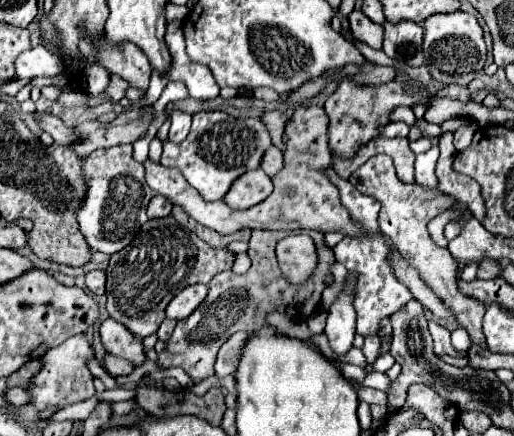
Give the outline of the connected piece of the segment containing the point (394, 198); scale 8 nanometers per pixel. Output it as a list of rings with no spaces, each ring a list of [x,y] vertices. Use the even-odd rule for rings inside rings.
[[[371,156],[363,166],[359,166],[351,174],[349,182],[361,194],[369,194],[369,196],[373,196],[381,202],[379,228],[385,234],[385,238],[389,240],[389,244],[409,262],[409,266],[417,268],[421,278],[425,278],[425,284],[433,292],[437,292],[437,296],[441,296],[441,300],[445,300],[445,306],[453,312],[457,324],[463,326],[469,332],[471,344],[481,344],[483,348],[487,348],[485,336],[483,336],[483,330],[481,330],[481,322],[483,322],[483,314],[485,314],[487,306],[457,290],[457,284],[455,284],[457,270],[459,270],[457,262],[453,260],[449,250],[439,248],[429,238],[429,232],[427,232],[427,222],[431,218],[435,218],[437,214],[441,214],[443,210],[447,210],[453,204],[453,200],[449,196],[437,196],[431,190],[417,188],[417,184],[403,184],[395,174],[393,160],[389,156]]]

